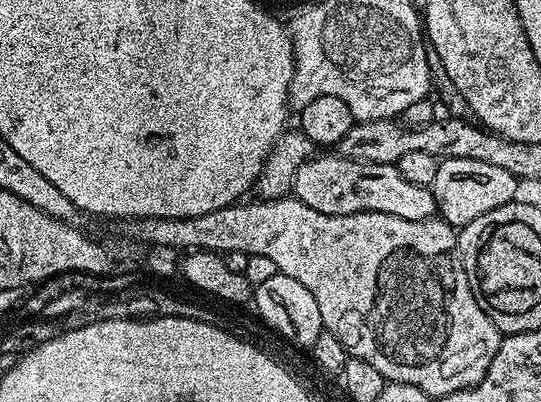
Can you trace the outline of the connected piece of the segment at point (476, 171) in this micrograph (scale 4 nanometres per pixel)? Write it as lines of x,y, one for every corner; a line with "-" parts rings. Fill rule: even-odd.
468,158
442,159
436,178
430,184
431,191
435,194
438,217
456,228
469,224
469,220
477,220
477,216
485,216
485,212
493,212
493,208
501,208
516,201
518,194
515,193
519,186
520,179
515,178
513,172
505,172
505,168

